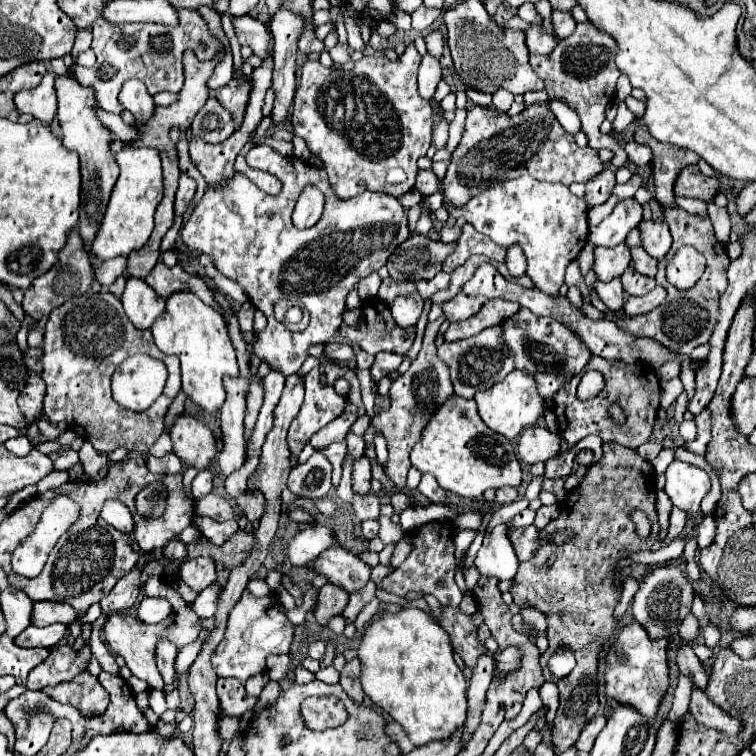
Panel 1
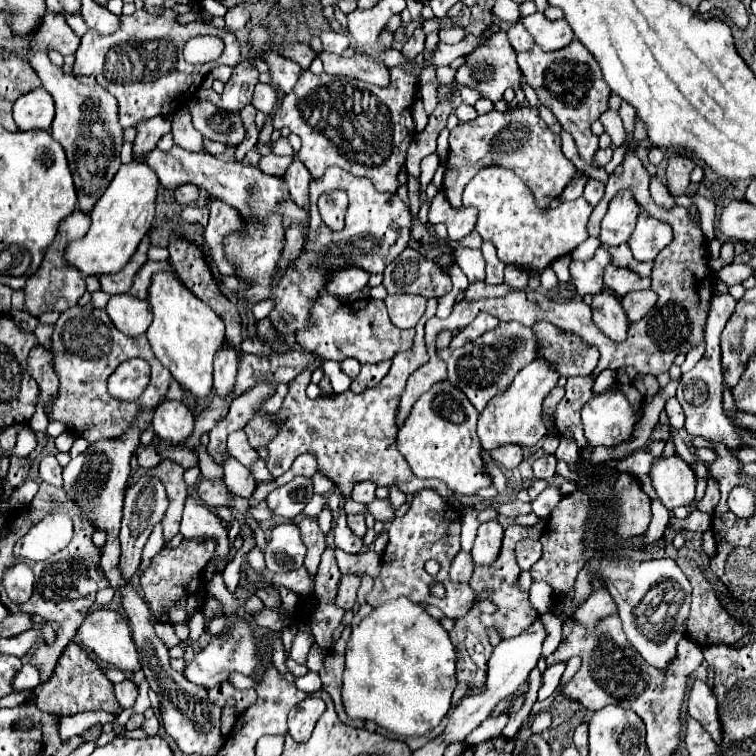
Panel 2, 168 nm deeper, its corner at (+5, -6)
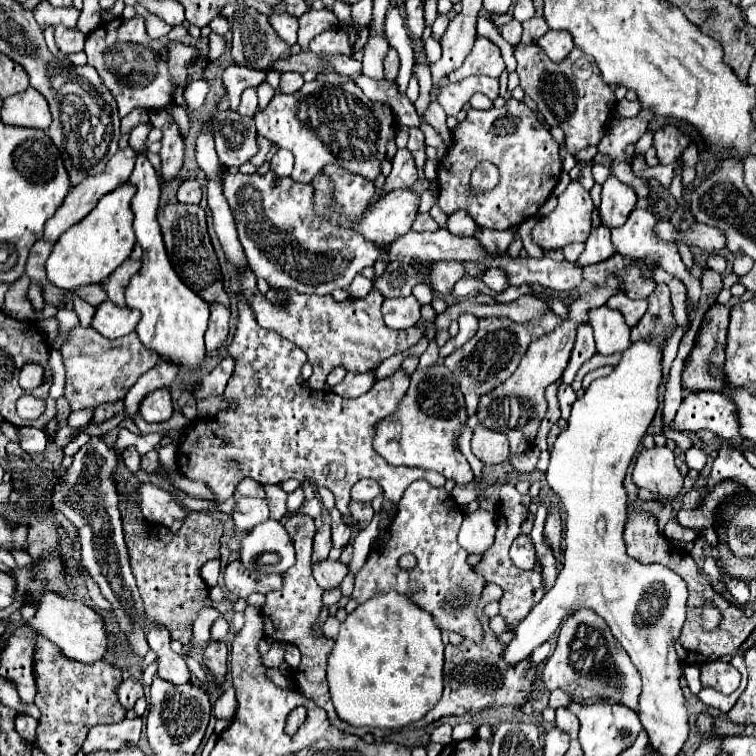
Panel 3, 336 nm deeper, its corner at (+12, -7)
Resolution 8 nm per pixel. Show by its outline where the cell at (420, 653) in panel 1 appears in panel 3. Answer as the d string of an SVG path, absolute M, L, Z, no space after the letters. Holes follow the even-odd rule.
M390 592L360 604L340 624L336 644L328 656L328 686L336 714L350 726L398 730L422 720L440 700L444 690L444 644L440 628L428 612L412 604L406 596Z

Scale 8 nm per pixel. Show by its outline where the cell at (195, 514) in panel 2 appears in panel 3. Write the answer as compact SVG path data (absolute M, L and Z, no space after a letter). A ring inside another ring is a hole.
M150 482L140 484L138 494L142 500L142 514L152 524L172 526L174 520L184 520L188 514L188 510L182 508L180 502L168 490L162 490Z

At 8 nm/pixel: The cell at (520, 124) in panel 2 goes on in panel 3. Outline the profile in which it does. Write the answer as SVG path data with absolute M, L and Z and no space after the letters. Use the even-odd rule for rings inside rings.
M512 98L502 108L490 108L490 110L474 110L472 108L468 112L468 116L452 130L452 144L446 150L446 156L438 162L438 190L440 190L438 202L440 202L440 208L444 210L444 214L452 214L454 210L464 208L472 214L472 218L478 226L494 228L494 230L508 230L508 228L518 226L524 220L536 216L538 208L548 200L554 186L558 184L560 174L562 174L562 160L558 154L556 140L536 120L534 112L524 102L518 102ZM482 160L496 164L500 168L502 180L496 190L488 190L484 194L478 194L477 198L472 198L468 192L470 172Z

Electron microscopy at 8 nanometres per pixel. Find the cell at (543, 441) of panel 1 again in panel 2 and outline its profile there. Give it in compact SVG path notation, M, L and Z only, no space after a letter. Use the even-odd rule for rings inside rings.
M503 445L497 449L491 449L489 455L503 467L515 469L523 461L523 449L519 445Z

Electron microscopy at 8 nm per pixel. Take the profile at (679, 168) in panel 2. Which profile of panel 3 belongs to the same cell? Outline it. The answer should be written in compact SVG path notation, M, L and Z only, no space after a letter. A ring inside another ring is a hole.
M666 126L654 134L654 148L658 152L660 164L672 164L680 160L688 144L690 144L688 136L674 126Z

